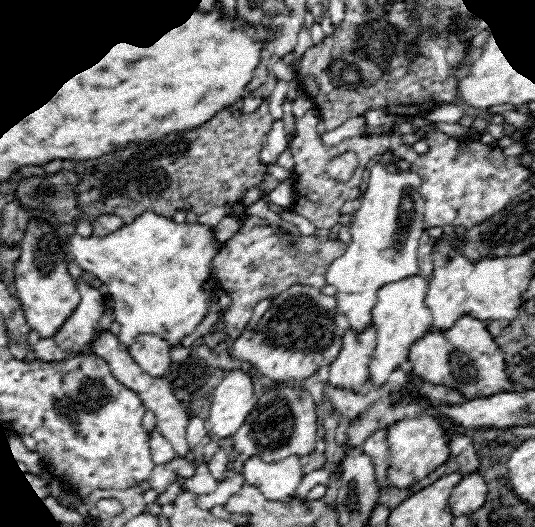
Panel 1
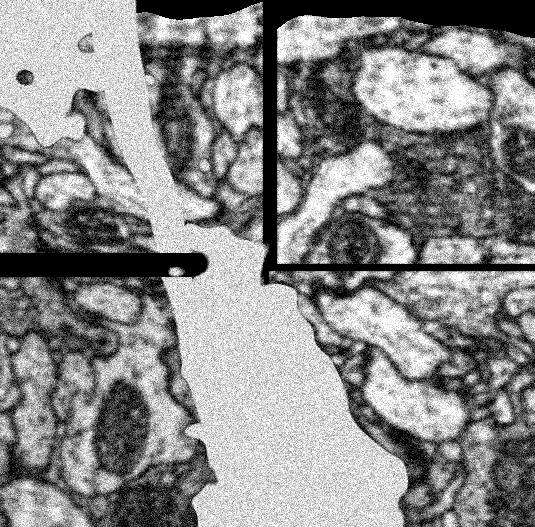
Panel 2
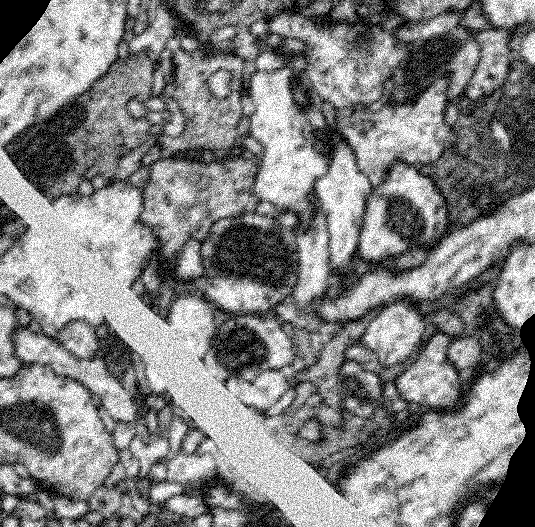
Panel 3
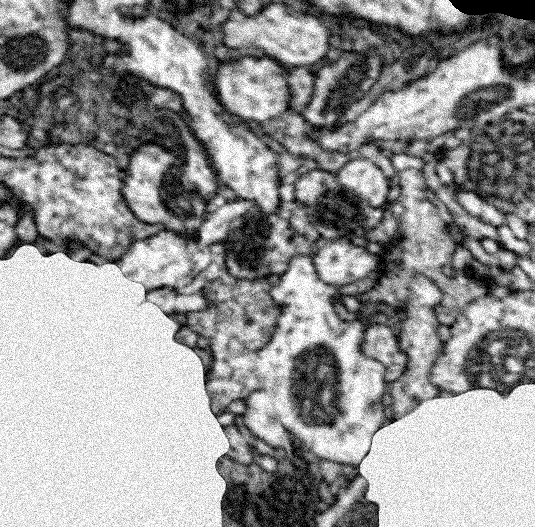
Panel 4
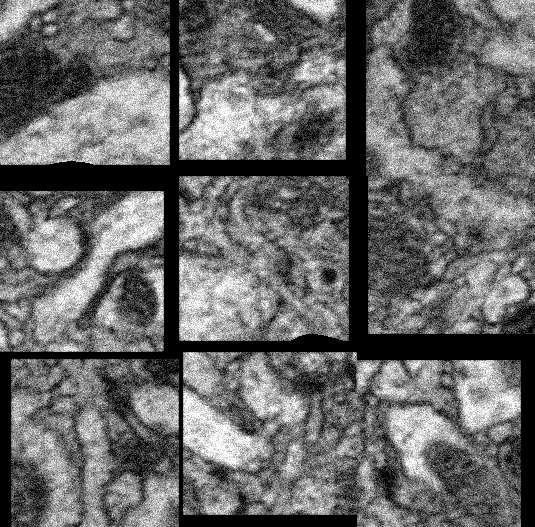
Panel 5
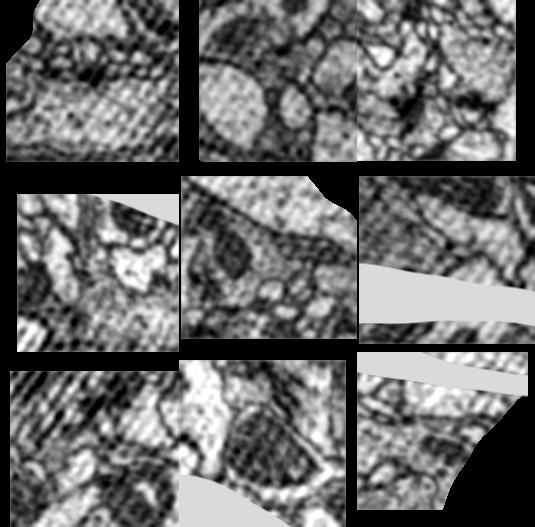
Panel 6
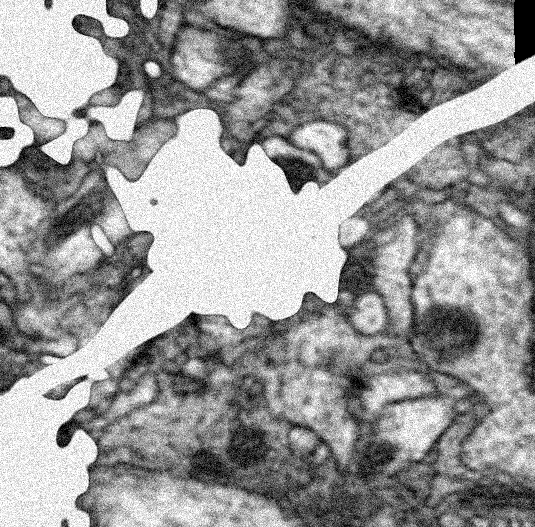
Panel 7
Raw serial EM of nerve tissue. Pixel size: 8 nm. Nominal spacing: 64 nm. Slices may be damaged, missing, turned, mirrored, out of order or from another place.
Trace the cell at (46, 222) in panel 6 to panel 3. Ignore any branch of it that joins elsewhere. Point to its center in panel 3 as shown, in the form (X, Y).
(298, 318)

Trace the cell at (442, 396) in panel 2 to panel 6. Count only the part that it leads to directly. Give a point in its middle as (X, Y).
(184, 391)

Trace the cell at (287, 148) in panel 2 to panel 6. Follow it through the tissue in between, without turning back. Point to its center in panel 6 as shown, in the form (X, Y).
(343, 145)

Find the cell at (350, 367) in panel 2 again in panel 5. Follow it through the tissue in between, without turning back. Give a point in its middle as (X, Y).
(524, 87)

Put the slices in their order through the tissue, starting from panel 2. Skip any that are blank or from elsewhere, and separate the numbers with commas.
2, 4, 5, 3, 1, 7, 6

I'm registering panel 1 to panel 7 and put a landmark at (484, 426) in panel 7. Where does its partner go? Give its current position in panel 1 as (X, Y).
(0, 345)

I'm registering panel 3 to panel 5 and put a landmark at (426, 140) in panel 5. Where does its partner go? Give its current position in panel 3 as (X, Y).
(151, 208)

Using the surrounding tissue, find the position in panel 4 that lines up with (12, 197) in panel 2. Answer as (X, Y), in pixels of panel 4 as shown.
(412, 196)

